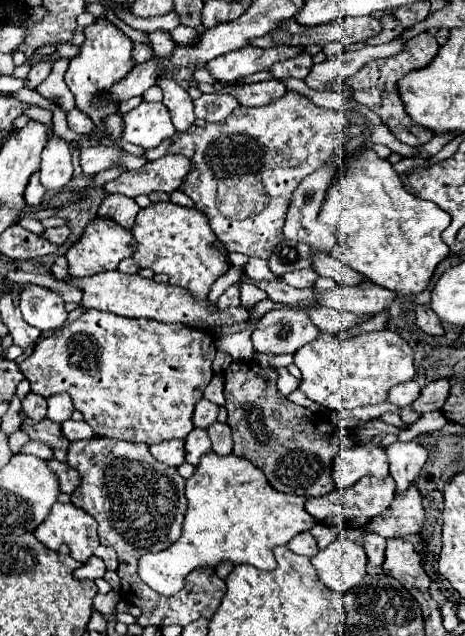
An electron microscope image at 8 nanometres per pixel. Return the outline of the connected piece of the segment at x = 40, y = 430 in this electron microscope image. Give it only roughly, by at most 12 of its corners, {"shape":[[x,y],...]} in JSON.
{"shape":[[21,410],[21,430],[57,450],[55,458],[65,460],[67,440],[61,436],[61,424],[29,422]]}

